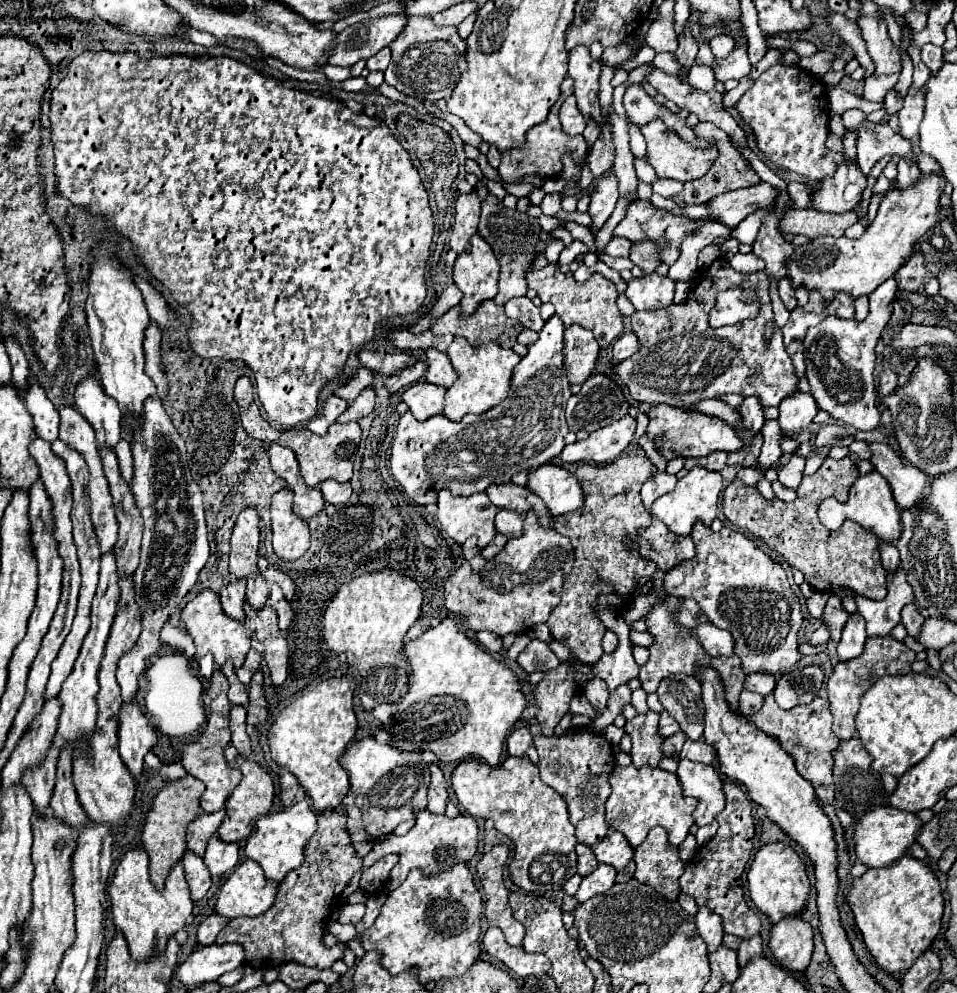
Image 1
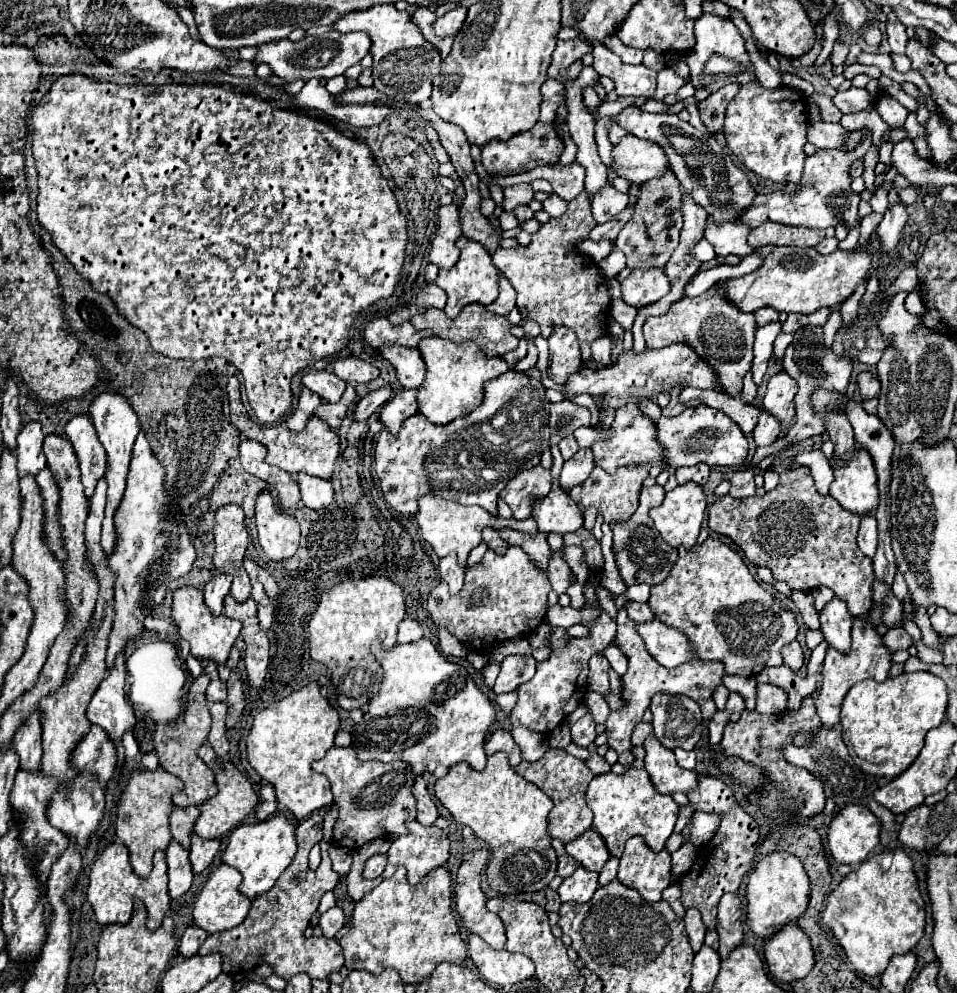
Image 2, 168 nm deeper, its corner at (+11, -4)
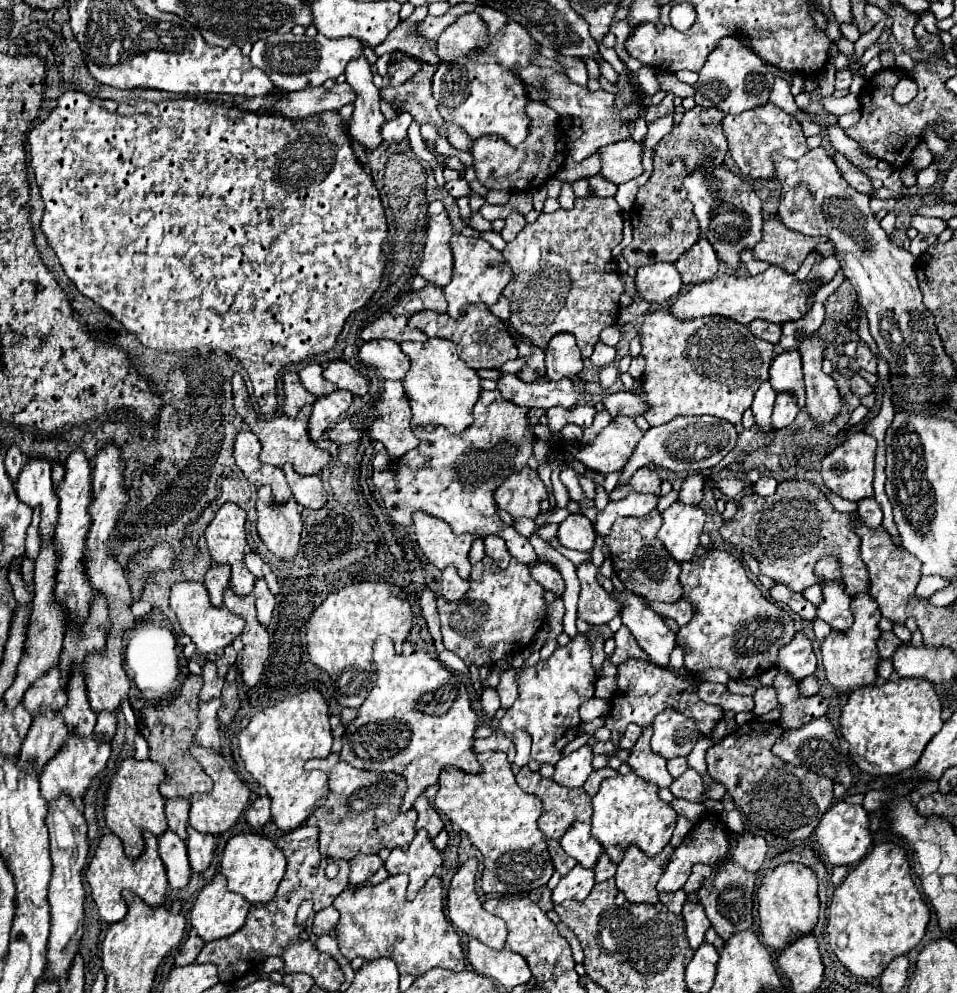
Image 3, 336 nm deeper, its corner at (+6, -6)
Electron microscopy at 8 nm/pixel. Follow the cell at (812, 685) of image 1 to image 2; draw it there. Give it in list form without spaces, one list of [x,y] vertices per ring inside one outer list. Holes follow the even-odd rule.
[[[758,683],[756,685],[756,711],[758,713],[780,713],[786,709],[786,697],[780,687]]]

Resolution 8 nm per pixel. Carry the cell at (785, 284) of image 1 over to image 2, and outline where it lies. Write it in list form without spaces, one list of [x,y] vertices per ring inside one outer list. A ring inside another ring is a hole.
[[[758,309],[754,313],[754,319],[756,319],[756,325],[758,327],[764,327],[766,323],[774,323],[778,321],[778,313],[774,309]]]

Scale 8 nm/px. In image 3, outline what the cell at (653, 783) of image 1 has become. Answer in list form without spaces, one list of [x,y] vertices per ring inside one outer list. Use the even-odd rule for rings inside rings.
[[[635,771],[605,779],[593,797],[593,837],[603,845],[613,863],[623,859],[629,845],[637,845],[645,855],[653,857],[669,843],[677,823],[675,809],[659,797],[659,787],[641,779]]]

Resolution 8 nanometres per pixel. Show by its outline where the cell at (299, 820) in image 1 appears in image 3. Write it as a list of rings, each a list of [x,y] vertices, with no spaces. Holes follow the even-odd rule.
[[[239,833],[239,835],[231,837],[227,841],[225,849],[223,849],[221,873],[227,877],[227,887],[229,887],[229,891],[243,895],[249,903],[267,903],[267,901],[271,901],[273,895],[275,895],[275,889],[277,889],[279,881],[285,875],[285,867],[287,867],[287,859],[285,859],[283,851],[275,847],[273,839],[269,839],[265,835],[259,835],[259,833]]]

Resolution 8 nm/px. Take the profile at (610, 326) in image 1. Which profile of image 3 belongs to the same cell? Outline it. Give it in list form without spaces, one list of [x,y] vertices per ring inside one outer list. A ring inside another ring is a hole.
[[[585,197],[585,199],[577,199],[575,207],[573,209],[559,209],[555,213],[541,213],[539,219],[531,225],[527,225],[511,243],[507,243],[507,249],[503,251],[503,257],[505,257],[505,265],[513,271],[513,277],[511,281],[507,283],[503,295],[509,299],[511,303],[511,317],[509,317],[509,323],[513,323],[515,331],[519,331],[521,335],[525,335],[527,339],[533,339],[533,343],[537,343],[537,347],[541,347],[541,351],[547,351],[547,343],[553,335],[557,333],[571,333],[575,335],[577,339],[577,347],[583,355],[583,359],[591,357],[591,351],[593,351],[593,345],[599,341],[599,333],[607,327],[607,325],[613,325],[617,323],[617,317],[619,317],[619,295],[623,293],[623,285],[621,285],[621,273],[617,269],[617,263],[615,259],[611,257],[611,249],[615,245],[621,243],[621,227],[623,227],[623,221],[621,221],[621,207],[617,205],[617,201],[613,197]],[[563,275],[569,277],[569,281],[563,285]]]

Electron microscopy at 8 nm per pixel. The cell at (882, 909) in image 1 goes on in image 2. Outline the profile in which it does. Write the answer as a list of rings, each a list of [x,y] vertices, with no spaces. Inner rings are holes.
[[[885,849],[880,855],[868,857],[856,871],[850,871],[840,885],[828,895],[826,909],[822,911],[822,923],[832,931],[838,945],[844,949],[852,967],[864,975],[880,975],[892,955],[910,951],[924,933],[924,901],[918,891],[918,881],[912,871],[912,859],[904,849]]]

